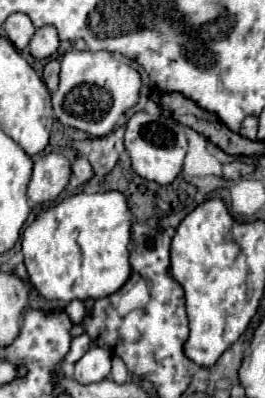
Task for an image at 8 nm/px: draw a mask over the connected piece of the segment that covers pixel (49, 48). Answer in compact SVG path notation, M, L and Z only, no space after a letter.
M43 26L35 32L35 36L31 38L31 56L33 58L51 58L57 48L59 48L59 38L57 38L57 30L53 26Z

